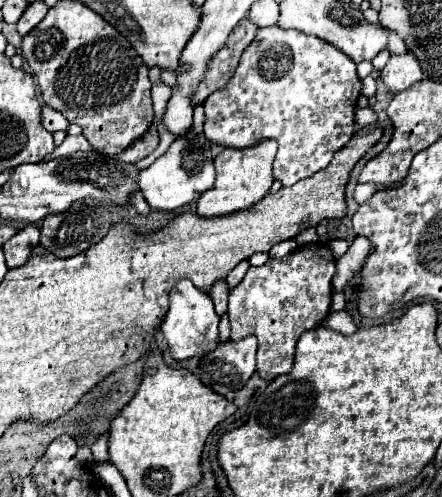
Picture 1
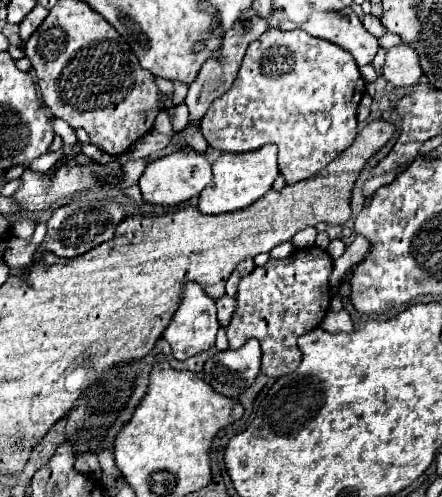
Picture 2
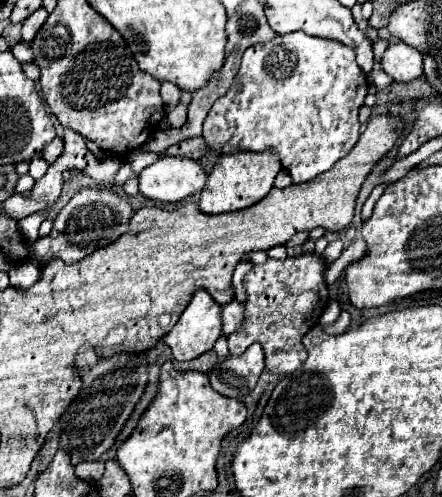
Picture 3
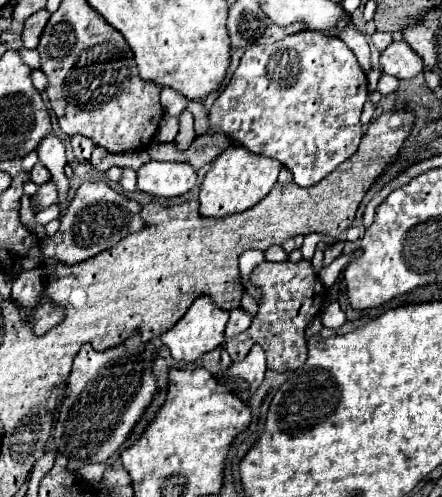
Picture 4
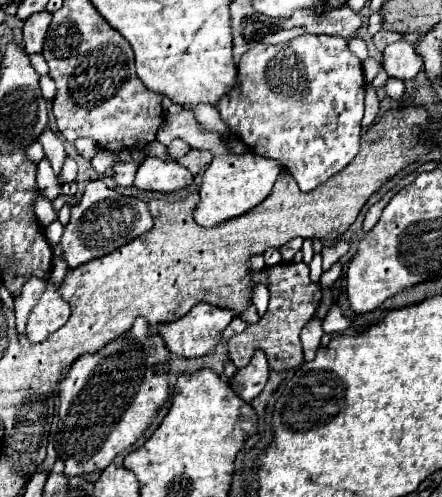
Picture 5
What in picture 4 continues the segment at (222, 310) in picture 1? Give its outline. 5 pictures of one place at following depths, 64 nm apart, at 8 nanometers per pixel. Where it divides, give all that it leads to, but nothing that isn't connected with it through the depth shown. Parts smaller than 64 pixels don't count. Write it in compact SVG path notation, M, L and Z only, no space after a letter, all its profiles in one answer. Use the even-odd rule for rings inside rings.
M242 308L230 310L230 320L226 324L226 338L232 338L232 336L244 332L250 326L250 322L252 322L252 318L248 316L246 310L242 310Z

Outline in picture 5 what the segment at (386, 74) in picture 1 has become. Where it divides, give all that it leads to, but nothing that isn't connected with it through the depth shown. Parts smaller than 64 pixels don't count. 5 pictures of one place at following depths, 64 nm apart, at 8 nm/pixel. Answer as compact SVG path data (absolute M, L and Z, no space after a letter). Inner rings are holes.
M400 40L400 42L394 42L394 44L386 46L382 66L392 78L410 80L420 72L422 56L416 52L414 44L406 42L406 40Z

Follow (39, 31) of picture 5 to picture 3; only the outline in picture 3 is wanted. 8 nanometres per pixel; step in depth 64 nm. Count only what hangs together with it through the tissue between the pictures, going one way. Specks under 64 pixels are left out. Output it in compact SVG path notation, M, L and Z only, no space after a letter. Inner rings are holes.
M40 8L32 16L28 16L28 20L24 20L24 24L22 24L22 42L24 44L32 44L36 32L42 28L46 18L48 18L48 12L44 8Z

